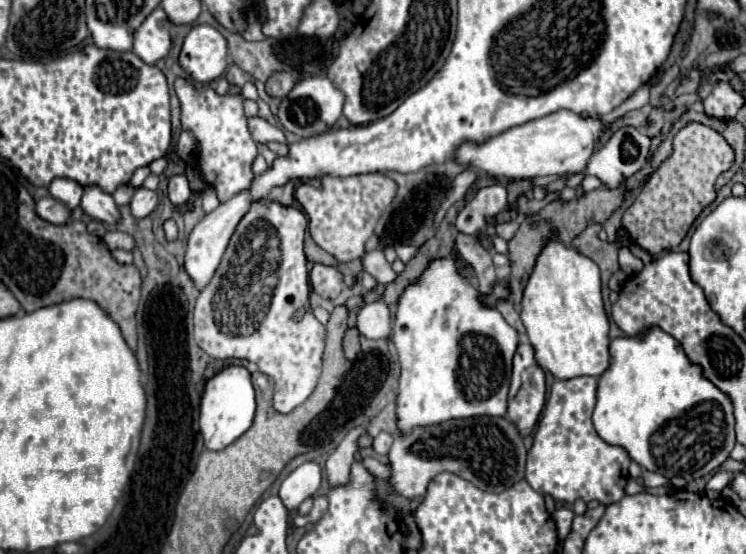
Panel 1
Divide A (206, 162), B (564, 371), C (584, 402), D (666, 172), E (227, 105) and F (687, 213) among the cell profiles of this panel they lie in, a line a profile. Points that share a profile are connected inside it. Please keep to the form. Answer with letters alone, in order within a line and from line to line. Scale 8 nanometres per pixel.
A E
B
C
D F

